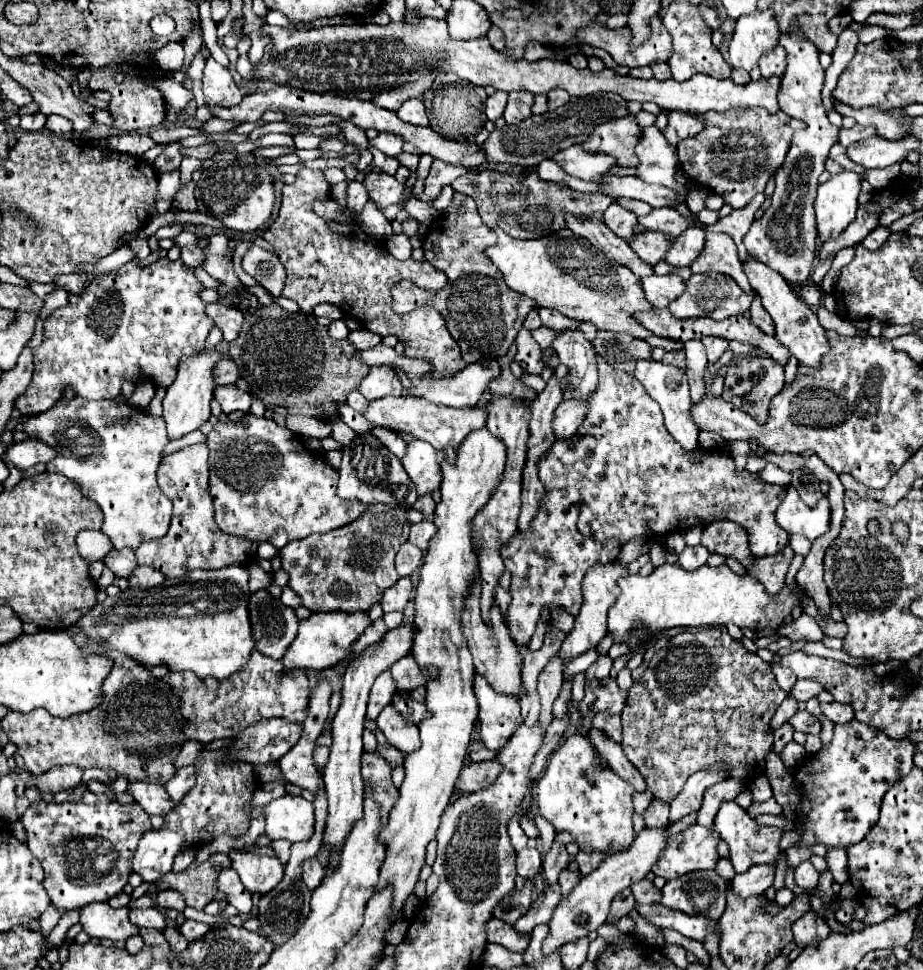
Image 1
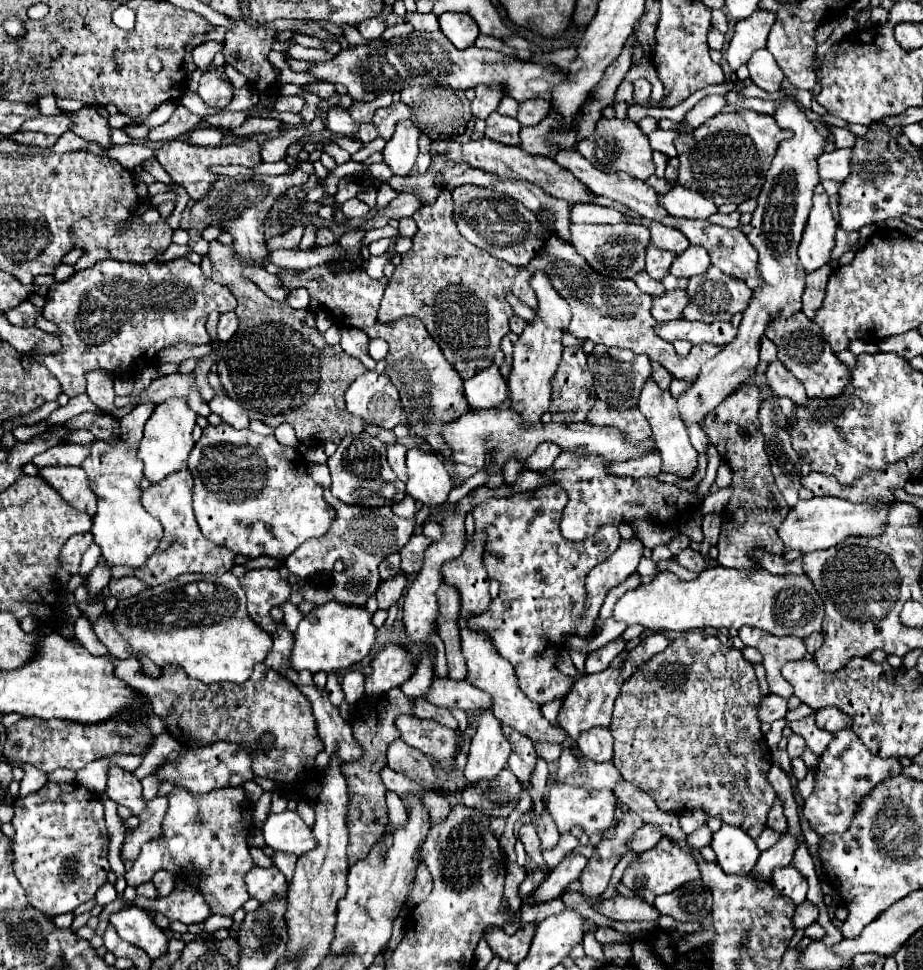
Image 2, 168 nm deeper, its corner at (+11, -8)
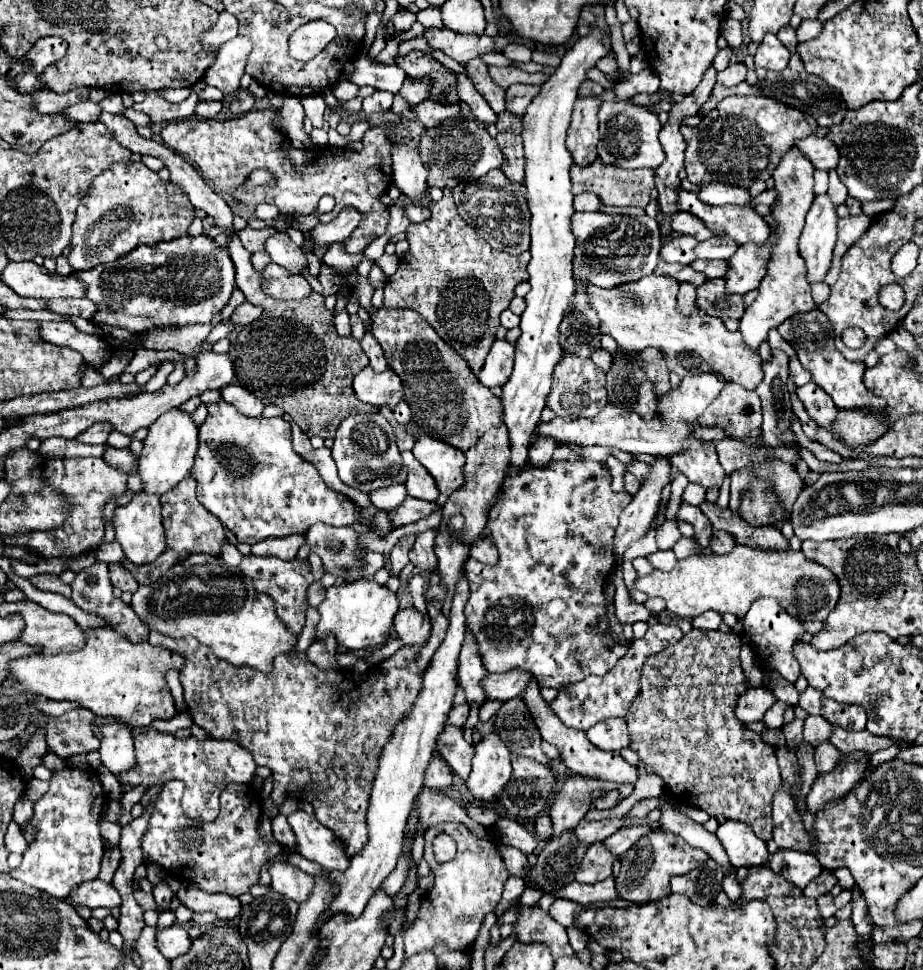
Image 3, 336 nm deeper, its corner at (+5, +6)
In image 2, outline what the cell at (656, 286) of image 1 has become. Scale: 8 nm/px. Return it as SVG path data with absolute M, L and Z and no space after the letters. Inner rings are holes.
M669 290L663 296L653 298L651 314L657 322L669 322L669 320L681 320L683 310L689 304L687 290Z

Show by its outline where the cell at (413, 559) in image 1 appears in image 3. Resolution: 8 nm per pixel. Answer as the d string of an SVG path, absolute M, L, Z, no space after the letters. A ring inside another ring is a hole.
M367 552L365 554L365 562L367 562L367 568L365 568L365 578L371 578L379 568L383 568L385 566L385 560L387 560L387 556L385 554L377 554L377 552Z

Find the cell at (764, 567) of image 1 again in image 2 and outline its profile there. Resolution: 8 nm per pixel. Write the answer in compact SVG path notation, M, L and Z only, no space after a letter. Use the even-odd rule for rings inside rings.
M739 386L713 414L709 414L703 422L703 430L709 436L711 444L717 448L723 460L731 466L733 480L731 488L735 490L729 504L723 508L723 528L717 542L719 550L719 564L725 568L739 568L739 570L753 570L759 568L749 552L755 548L769 550L771 554L783 554L783 542L777 534L777 526L785 520L789 506L783 500L781 492L775 486L775 480L769 470L769 460L765 452L765 440L759 430L759 404L761 404L761 390L757 386Z

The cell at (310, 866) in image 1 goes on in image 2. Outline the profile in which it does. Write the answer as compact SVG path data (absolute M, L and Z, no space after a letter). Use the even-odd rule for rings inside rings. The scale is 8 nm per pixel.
M275 852L273 862L275 862L275 866L285 874L285 878L291 882L291 880L293 880L293 870L295 870L297 856L295 856L295 854L285 854L285 852Z

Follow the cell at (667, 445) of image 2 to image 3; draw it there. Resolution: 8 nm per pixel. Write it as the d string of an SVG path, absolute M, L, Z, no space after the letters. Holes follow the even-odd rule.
M693 430L683 440L683 452L667 458L671 460L671 466L677 466L691 482L697 482L705 488L721 486L723 482L725 472L717 460L715 444L699 440Z

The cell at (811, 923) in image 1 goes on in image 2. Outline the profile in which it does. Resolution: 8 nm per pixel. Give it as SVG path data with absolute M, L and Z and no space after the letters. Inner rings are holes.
M805 900L803 904L799 904L799 906L797 906L793 922L795 922L797 930L803 930L803 928L807 928L809 924L817 922L817 906L815 906L813 902Z

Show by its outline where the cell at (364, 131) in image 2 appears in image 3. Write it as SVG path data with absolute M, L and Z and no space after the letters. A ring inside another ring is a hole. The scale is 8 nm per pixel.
M375 92L373 96L363 100L363 112L367 116L383 114L383 112L387 112L391 108L391 104L393 104L393 94L389 94L389 92Z

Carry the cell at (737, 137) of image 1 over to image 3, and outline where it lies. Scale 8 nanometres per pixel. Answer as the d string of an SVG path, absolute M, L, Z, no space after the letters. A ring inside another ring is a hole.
M729 96L721 100L699 126L681 126L687 142L685 170L693 184L723 182L749 188L755 180L769 180L783 154L795 140L809 136L811 128L797 108L787 108L767 96Z

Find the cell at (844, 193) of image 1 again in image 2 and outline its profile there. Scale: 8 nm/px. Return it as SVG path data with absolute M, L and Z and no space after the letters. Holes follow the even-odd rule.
M825 192L813 196L813 208L799 242L799 260L807 274L829 264L835 246L835 228L837 224L831 216L829 196Z

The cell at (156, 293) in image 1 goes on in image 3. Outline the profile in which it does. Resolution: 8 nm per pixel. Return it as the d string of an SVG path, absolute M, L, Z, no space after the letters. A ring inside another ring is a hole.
M183 236L179 240L163 242L157 246L139 246L135 252L127 252L121 260L111 264L99 264L87 272L73 272L87 284L87 300L97 306L95 316L91 322L107 324L111 328L129 330L133 336L141 336L151 328L167 328L167 326L187 326L187 324L207 324L219 314L231 294L235 290L235 266L225 248L217 248L213 238L201 236Z

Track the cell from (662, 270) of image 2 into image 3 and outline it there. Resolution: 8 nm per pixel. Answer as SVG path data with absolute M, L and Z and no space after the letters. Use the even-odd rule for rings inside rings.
M677 236L667 240L661 246L661 258L665 262L679 262L679 264L691 264L695 260L693 248L697 240L693 236Z

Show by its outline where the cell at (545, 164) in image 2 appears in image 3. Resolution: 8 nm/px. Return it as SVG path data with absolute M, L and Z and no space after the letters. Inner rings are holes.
M595 160L589 166L577 166L575 164L575 188L573 194L581 192L593 192L597 194L607 206L637 206L637 208L647 208L649 204L649 194L655 188L655 172L649 168L641 170L623 170L615 166L603 164L603 160Z

